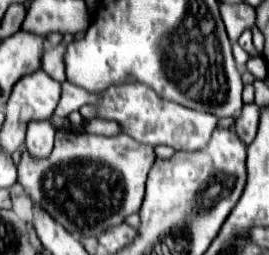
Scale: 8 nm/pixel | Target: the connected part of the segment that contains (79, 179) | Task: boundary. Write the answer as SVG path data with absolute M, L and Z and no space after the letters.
M58 130L54 152L46 160L32 158L26 148L22 152L22 162L18 166L18 182L26 188L30 198L40 204L46 212L52 214L68 232L80 232L82 236L98 236L106 228L112 228L124 222L124 216L140 210L144 198L146 176L154 164L154 148L144 146L128 138L126 134L118 136L94 136L94 134L72 134Z

